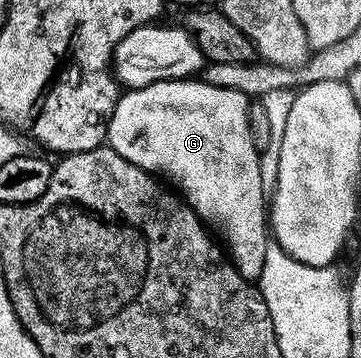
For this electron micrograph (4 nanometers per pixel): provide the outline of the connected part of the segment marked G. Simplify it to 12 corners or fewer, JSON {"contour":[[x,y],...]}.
{"contour":[[203,79],[121,96],[106,141],[169,177],[236,270],[266,263],[245,93]]}

